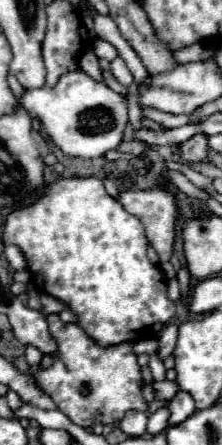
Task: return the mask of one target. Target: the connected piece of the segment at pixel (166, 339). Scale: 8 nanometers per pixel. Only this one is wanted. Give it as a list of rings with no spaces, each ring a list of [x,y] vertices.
[[[167,324],[163,332],[159,334],[159,358],[163,360],[165,356],[173,354],[175,344],[177,344],[177,324]]]

